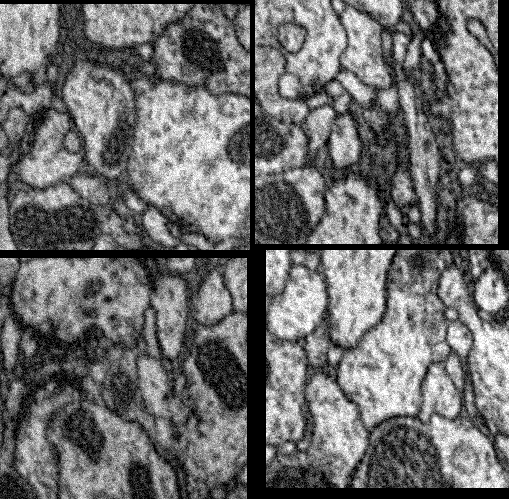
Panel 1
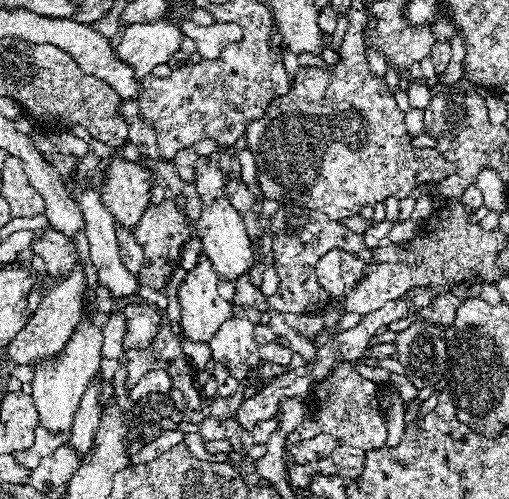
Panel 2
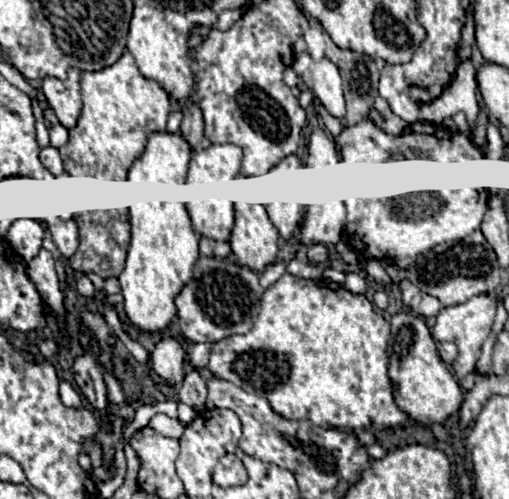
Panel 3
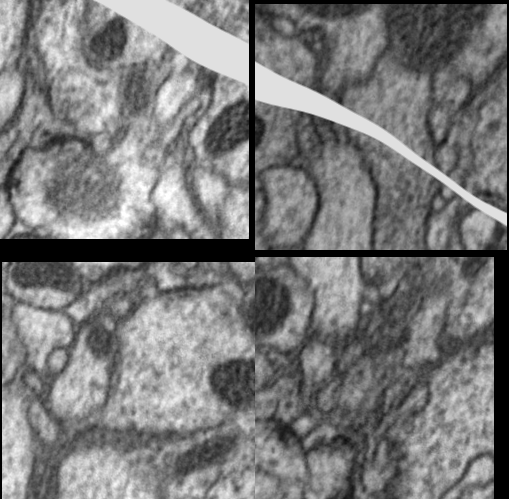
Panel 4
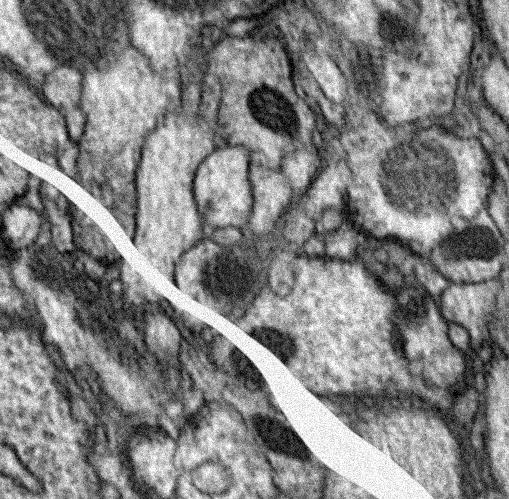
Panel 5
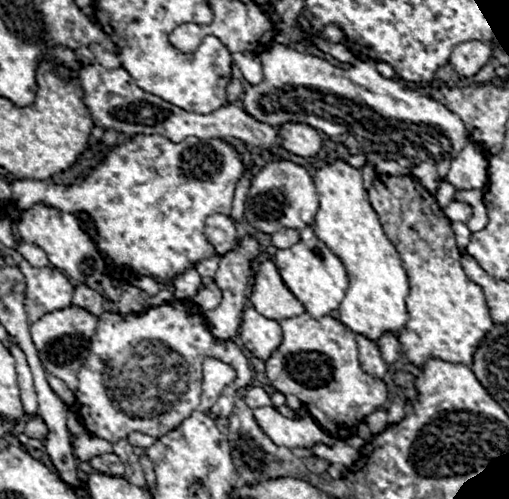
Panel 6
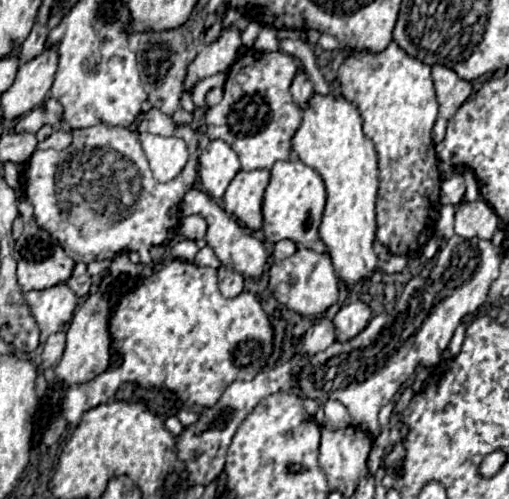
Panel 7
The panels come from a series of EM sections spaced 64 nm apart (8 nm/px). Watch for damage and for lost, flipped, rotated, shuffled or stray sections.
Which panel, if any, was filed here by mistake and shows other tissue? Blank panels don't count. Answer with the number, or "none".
2

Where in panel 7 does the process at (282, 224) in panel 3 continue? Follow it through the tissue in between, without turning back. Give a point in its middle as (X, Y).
(218, 163)

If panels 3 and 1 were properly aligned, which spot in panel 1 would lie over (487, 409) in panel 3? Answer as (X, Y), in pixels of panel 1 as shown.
(37, 78)

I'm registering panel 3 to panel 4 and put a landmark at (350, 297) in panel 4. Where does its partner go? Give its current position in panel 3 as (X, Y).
(135, 287)

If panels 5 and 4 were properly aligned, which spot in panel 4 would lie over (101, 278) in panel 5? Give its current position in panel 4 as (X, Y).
(379, 296)

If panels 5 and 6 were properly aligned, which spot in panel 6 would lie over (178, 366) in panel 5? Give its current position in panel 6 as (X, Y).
(266, 118)

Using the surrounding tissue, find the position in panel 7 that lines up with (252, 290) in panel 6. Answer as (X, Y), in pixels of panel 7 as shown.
(232, 215)

